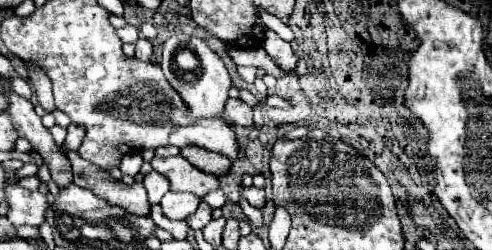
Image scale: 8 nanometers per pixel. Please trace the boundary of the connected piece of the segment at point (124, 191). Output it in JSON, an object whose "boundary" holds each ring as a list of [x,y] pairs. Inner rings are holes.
{"boundary":[[[68,151],[68,159],[72,163],[76,185],[90,189],[100,199],[110,201],[110,205],[124,207],[128,213],[134,213],[134,215],[150,213],[146,189],[142,183],[126,185],[122,181],[116,181],[110,173],[94,167],[92,163],[86,163],[76,151]]]}

